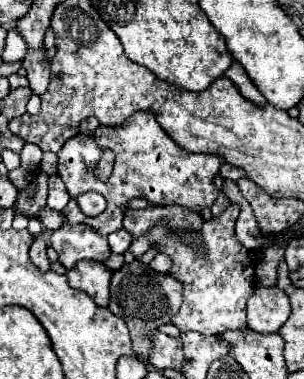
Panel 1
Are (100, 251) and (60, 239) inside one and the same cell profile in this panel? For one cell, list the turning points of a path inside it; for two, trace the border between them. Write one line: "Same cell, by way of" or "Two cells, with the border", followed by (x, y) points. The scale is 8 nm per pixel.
Same cell, by way of (98, 243)

